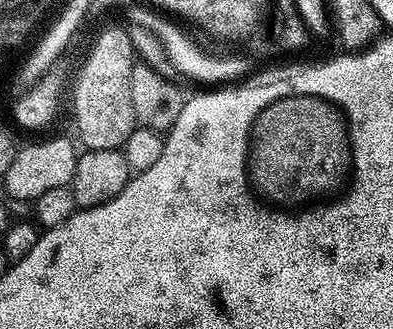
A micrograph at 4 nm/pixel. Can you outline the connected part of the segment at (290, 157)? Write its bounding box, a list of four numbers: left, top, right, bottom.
[250,94,352,206]

